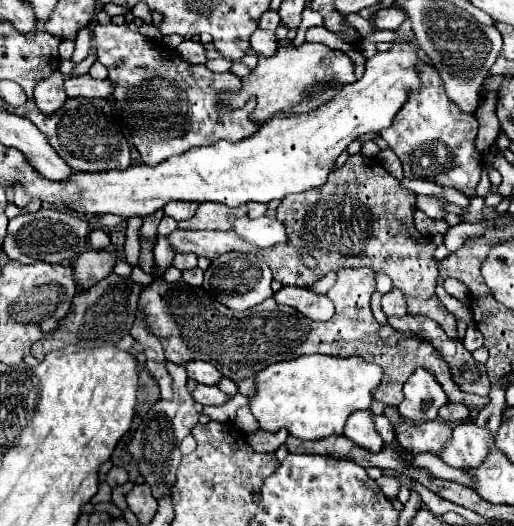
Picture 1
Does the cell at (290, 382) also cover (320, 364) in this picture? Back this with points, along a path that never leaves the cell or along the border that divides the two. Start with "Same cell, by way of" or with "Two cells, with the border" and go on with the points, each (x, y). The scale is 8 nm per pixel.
Same cell, by way of (304, 374)

